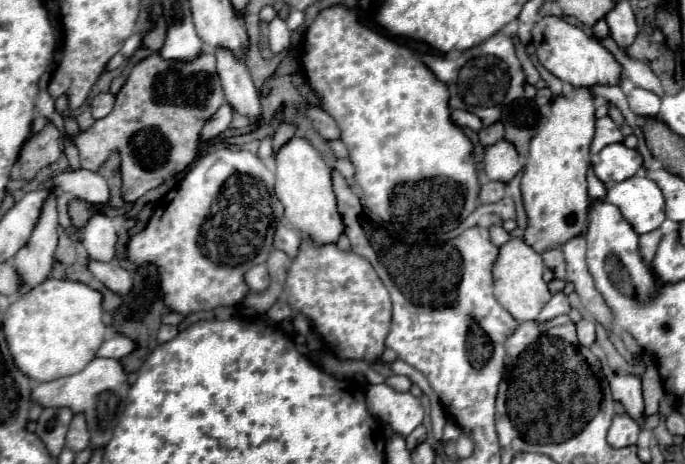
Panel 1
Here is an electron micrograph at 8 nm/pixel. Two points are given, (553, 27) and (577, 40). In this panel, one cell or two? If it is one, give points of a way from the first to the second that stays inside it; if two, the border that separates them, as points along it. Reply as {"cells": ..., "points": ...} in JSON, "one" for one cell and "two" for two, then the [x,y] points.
{"cells":"one","points":[[566,34]]}

